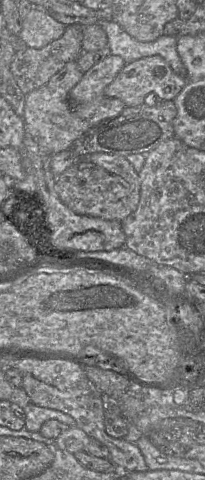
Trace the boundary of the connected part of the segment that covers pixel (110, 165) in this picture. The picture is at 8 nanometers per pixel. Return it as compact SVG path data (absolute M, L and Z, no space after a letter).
M88 154L78 157L72 166L56 177L56 192L76 214L121 222L136 210L140 201L139 174L124 156Z

